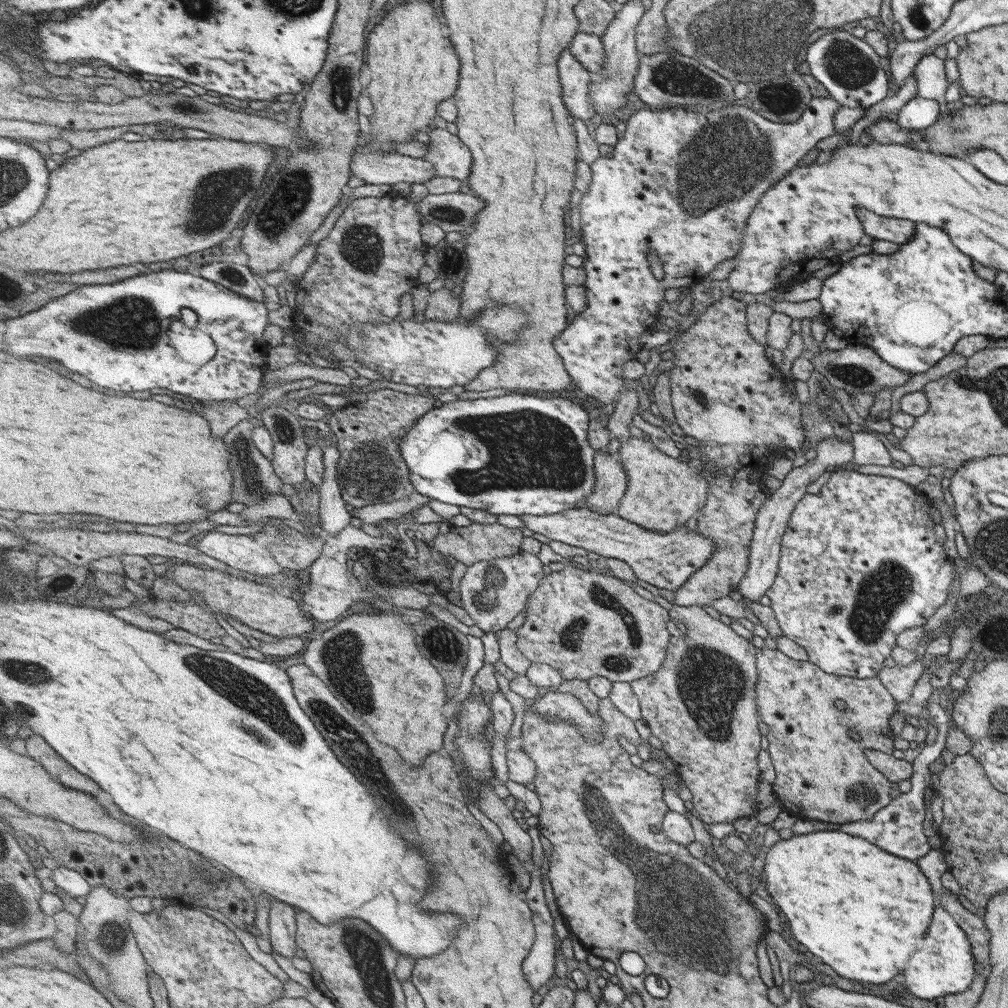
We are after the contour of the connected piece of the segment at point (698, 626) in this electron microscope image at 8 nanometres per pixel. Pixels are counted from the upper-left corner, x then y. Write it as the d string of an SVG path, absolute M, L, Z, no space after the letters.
M671 606L669 616L686 628L685 637L669 641L669 658L661 670L631 683L640 698L641 719L658 738L663 752L674 763L676 774L692 794L692 812L703 823L729 824L737 818L755 812L755 784L757 784L757 752L761 735L757 724L761 721L756 706L756 651L749 638L741 638L733 626L725 626L721 618L713 618L699 606Z

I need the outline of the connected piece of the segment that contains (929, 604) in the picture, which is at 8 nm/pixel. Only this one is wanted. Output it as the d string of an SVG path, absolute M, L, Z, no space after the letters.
M833 470L818 494L805 493L790 512L786 529L781 537L777 574L773 584L765 591L765 596L769 598L769 608L774 613L773 616L783 637L801 646L805 650L807 661L816 663L816 666L826 674L859 679L877 676L883 660L892 654L891 648L895 647L895 636L909 628L923 627L949 594L949 586L953 580L951 560L947 560L947 556L943 560L943 548L937 542L935 534L927 534L927 528L931 526L927 516L929 504L923 496L913 492L913 489L909 488L907 483L903 484L900 480L889 476L861 474L855 470Z

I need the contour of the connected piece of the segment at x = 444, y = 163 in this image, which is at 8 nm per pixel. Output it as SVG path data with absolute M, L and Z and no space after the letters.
M431 127L429 135L429 152L424 159L435 165L436 177L453 177L468 182L474 164L469 146L446 128Z

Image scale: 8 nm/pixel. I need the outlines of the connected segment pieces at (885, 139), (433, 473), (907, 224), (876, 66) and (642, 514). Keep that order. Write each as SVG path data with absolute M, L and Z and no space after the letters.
M887 118L869 126L867 132L871 141L880 144L924 146L923 131L905 131L900 124L888 121Z
M515 392L502 395L500 397L479 398L473 400L453 401L442 404L439 408L426 412L421 420L413 426L404 436L401 443L401 452L405 462L408 464L411 472L411 481L416 487L416 492L421 493L431 499L440 500L447 504L456 504L457 506L469 507L489 511L491 514L514 514L521 518L523 515L545 516L557 514L577 506L579 500L589 498L596 485L596 453L592 443L588 439L588 430L590 429L589 412L583 410L579 403L575 403L569 398L551 397L540 394L538 397L526 395L526 393Z
M865 208L856 209L854 214L863 224L864 234L873 240L886 240L904 245L914 234L914 222L900 218L889 218L875 214Z
M836 30L809 44L805 63L809 67L809 74L824 86L829 97L836 100L839 106L866 109L889 95L888 78L879 58L863 39L853 37L847 31Z
M630 438L621 443L619 460L627 471L627 492L617 514L647 530L672 532L706 504L708 482L693 472L695 467L661 453L651 441Z

